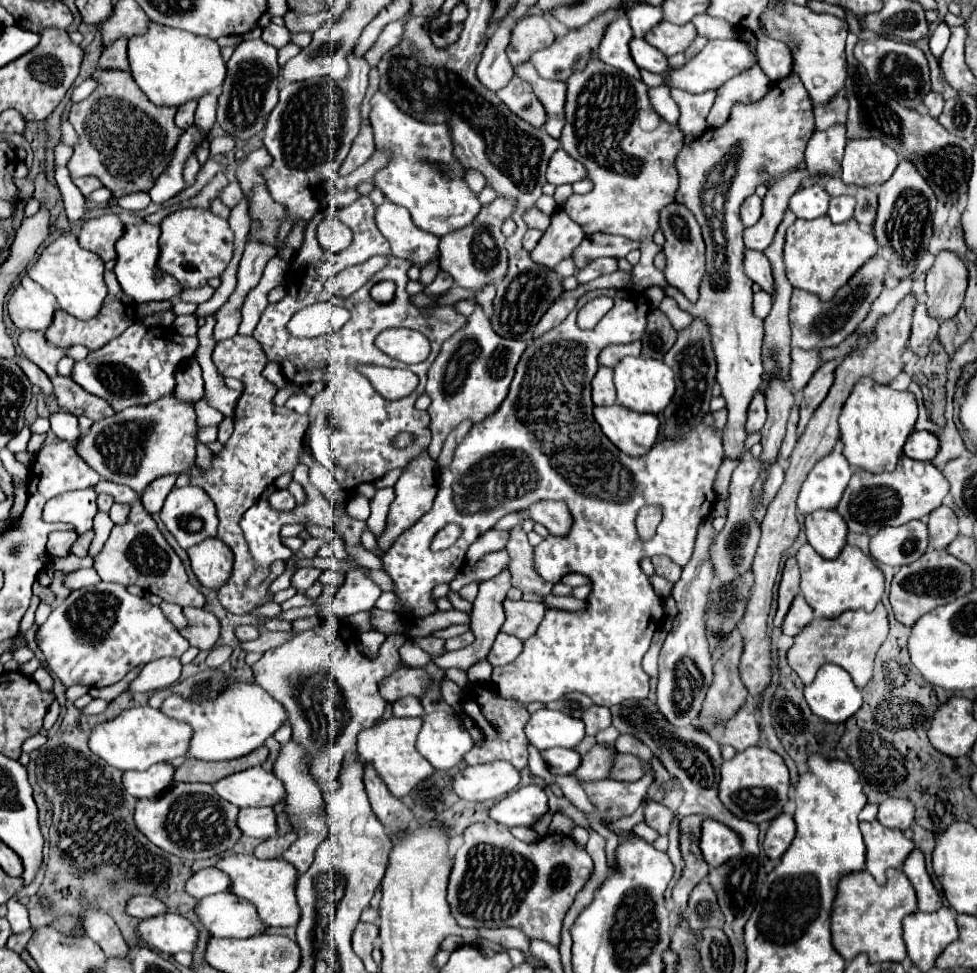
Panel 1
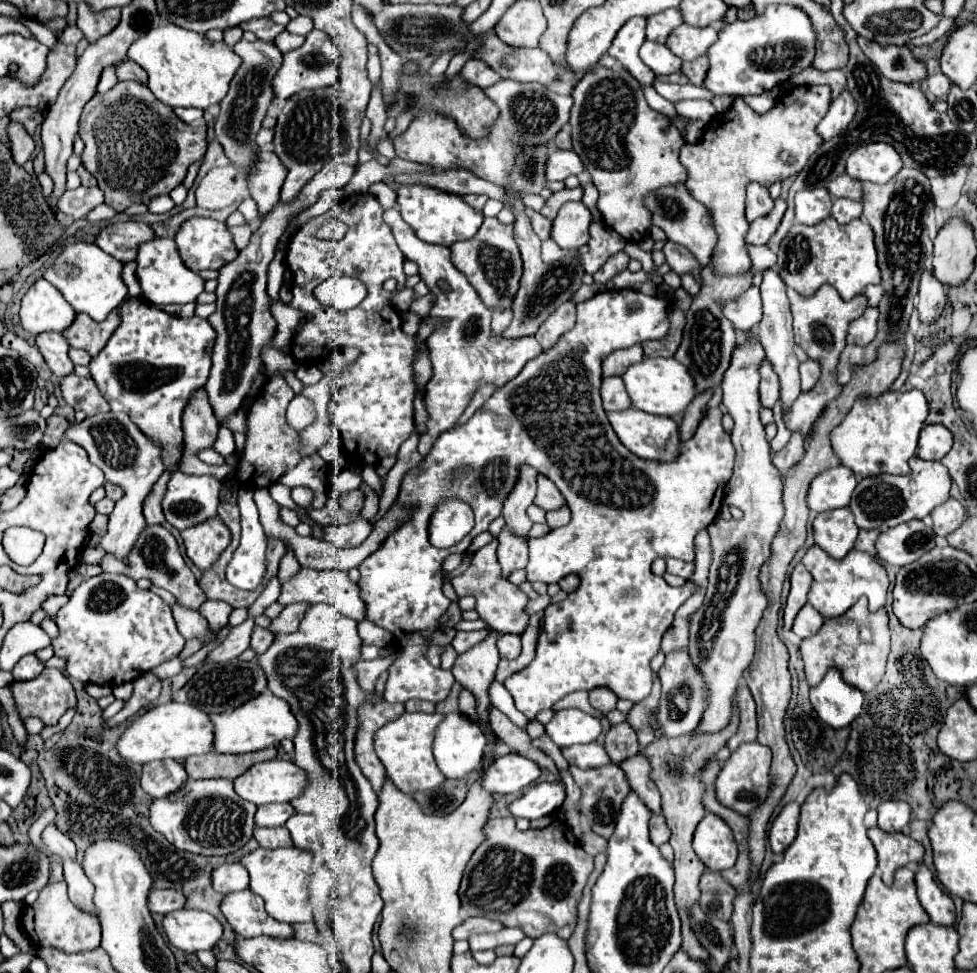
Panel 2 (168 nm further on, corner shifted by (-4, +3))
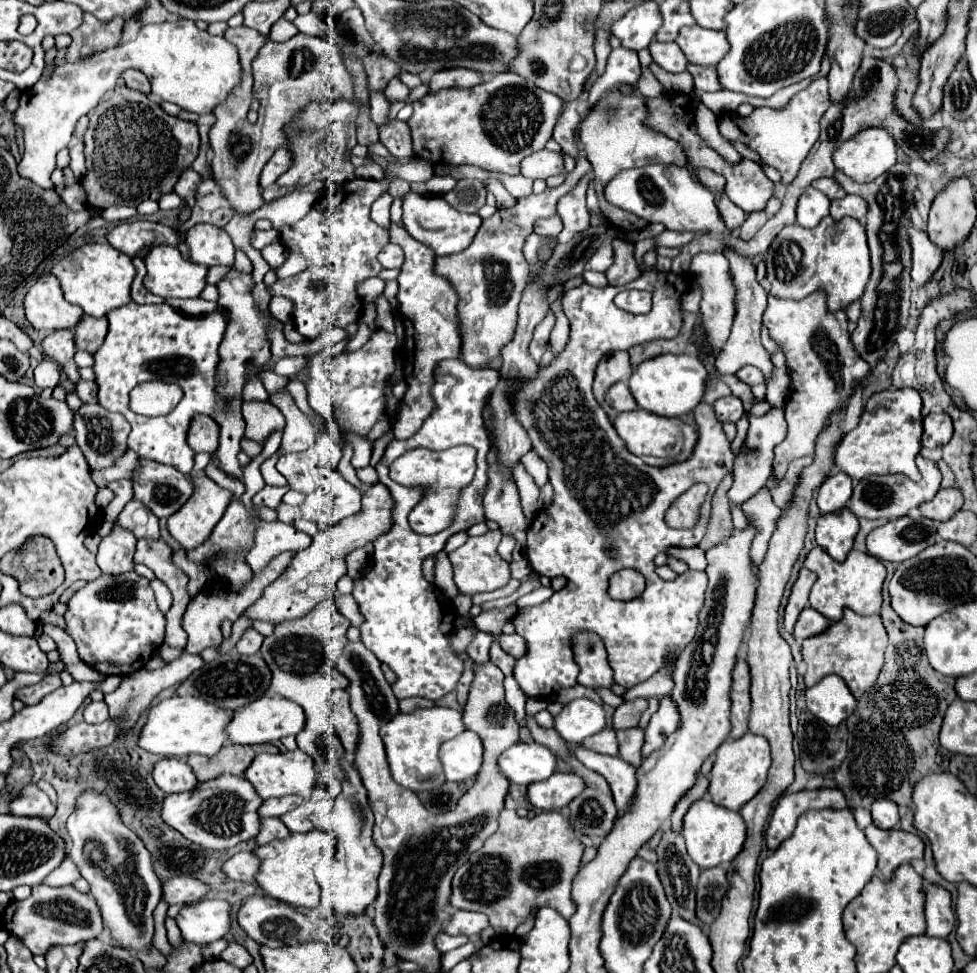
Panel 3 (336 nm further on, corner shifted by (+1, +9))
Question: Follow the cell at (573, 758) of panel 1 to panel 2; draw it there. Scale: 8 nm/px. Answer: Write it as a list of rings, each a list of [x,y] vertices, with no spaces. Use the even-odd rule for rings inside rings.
[[[590,742],[590,744],[578,744],[570,748],[562,748],[562,756],[568,760],[570,766],[578,766],[582,770],[586,768],[596,768],[608,764],[608,756],[602,744]]]

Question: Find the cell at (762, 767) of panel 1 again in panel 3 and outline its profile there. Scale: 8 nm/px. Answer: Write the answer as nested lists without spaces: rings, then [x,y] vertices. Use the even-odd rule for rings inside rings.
[[[747,732],[745,736],[737,740],[723,742],[717,748],[717,758],[711,770],[711,784],[709,784],[709,794],[713,802],[729,808],[729,810],[739,810],[745,806],[765,784],[767,770],[771,766],[771,756],[769,756],[769,742],[763,736]]]

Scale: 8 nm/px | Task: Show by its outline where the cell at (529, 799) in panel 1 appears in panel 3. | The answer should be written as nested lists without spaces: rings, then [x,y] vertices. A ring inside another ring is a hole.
[[[557,772],[553,778],[545,782],[537,782],[529,786],[527,796],[535,808],[541,810],[561,810],[573,798],[577,798],[585,790],[585,780],[573,772]]]

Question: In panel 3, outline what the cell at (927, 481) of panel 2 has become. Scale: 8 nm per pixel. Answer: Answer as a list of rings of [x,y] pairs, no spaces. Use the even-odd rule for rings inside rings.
[[[917,456],[917,466],[921,472],[921,480],[917,480],[917,482],[913,482],[911,478],[905,478],[901,474],[885,476],[885,478],[873,476],[871,480],[857,482],[847,508],[853,510],[853,514],[857,518],[889,518],[891,520],[891,518],[905,516],[911,508],[917,508],[925,500],[931,500],[941,488],[941,472],[933,460]]]

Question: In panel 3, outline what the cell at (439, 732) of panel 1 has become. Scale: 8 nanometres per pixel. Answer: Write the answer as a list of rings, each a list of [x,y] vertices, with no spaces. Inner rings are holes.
[[[467,730],[457,738],[445,742],[439,750],[439,760],[449,782],[463,782],[475,778],[483,762],[483,744],[475,732]]]

